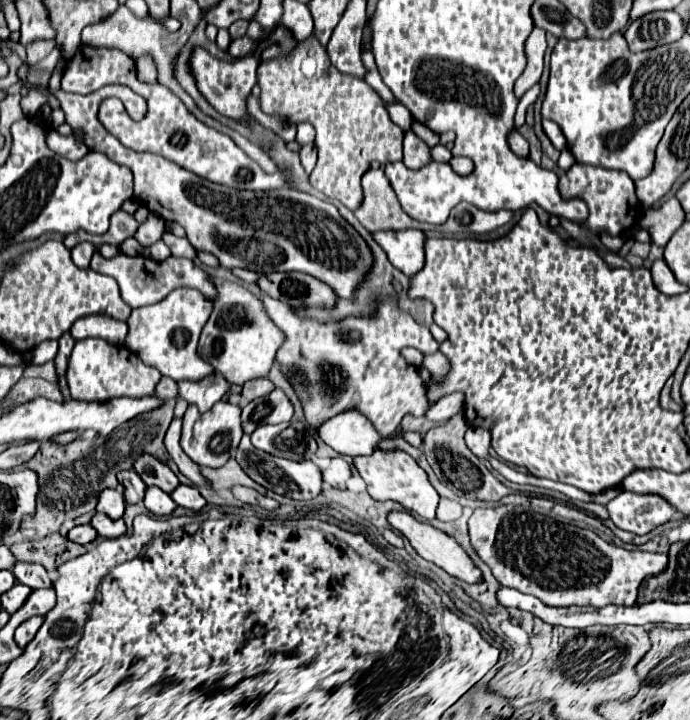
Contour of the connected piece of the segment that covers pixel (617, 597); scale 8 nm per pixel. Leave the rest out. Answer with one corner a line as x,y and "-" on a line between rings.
499,505
495,509
475,509
469,519
469,535
479,557
491,567
497,581
505,587
535,595
549,607
569,607
569,605
625,605
633,607
637,601
637,589
647,575
665,570
668,555
643,551
627,551
613,543
607,543
597,533
581,529
575,525
559,523
551,517
535,513
517,505

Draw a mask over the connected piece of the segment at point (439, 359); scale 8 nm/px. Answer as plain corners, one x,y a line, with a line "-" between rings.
437,351
437,353
433,353
433,355
425,355
423,367
427,367
429,373
431,373
435,379
441,379
441,377
447,373
449,363
447,363
447,357

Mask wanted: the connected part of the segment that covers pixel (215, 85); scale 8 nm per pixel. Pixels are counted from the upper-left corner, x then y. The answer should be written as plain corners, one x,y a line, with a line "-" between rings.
195,47
191,53
191,59
189,59
189,67
195,77
197,89
209,101
209,105
217,113
221,113
229,119
247,121
247,123
251,123
251,113
247,111
247,97
251,95
251,89
257,83
257,65
259,65
259,61
255,59
255,55
247,55
237,61
223,61
223,59
213,57
203,47

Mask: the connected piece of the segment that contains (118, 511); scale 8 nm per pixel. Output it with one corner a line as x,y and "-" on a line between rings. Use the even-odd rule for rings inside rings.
105,489
99,495
99,503
97,503
97,511
109,515
111,519
121,519
123,511
125,511
125,499
123,493
117,489

